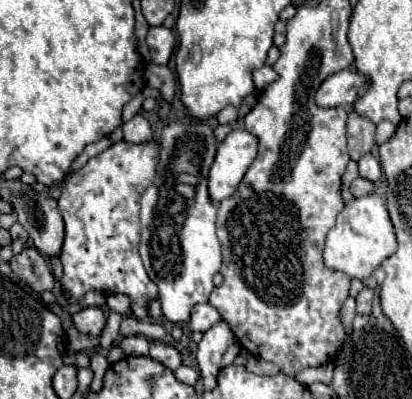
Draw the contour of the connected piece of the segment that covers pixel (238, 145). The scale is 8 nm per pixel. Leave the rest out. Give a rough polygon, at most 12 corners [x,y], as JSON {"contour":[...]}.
{"contour":[[233,129],[209,171],[209,195],[219,205],[235,193],[257,137]]}

